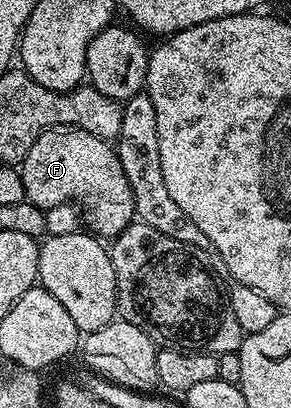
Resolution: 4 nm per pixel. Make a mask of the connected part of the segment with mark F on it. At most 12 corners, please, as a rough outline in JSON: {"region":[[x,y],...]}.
{"region":[[43,131],[18,170],[27,202],[75,201],[87,230],[134,221],[115,146]]}

